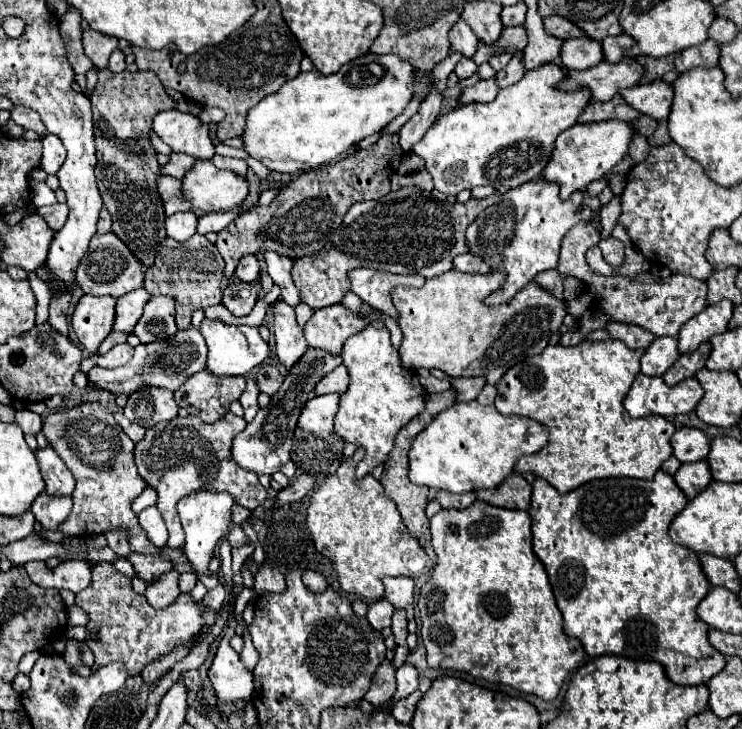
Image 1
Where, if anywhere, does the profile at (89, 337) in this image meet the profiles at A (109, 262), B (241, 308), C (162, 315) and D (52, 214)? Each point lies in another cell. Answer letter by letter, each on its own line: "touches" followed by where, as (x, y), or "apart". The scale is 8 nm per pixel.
A: touches (101, 295)
B: apart
C: apart
D: apart

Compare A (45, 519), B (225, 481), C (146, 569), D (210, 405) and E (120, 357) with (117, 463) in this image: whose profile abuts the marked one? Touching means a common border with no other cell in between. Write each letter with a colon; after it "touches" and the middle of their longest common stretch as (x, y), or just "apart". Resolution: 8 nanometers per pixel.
A: touches (69, 514)
B: touches (136, 467)
C: touches (143, 553)
D: apart
E: apart

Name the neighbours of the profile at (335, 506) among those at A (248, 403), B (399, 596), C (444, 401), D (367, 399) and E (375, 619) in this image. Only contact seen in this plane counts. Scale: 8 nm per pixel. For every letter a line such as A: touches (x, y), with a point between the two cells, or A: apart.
A: apart
B: touches (393, 576)
C: touches (398, 511)
D: touches (359, 461)
E: touches (375, 600)

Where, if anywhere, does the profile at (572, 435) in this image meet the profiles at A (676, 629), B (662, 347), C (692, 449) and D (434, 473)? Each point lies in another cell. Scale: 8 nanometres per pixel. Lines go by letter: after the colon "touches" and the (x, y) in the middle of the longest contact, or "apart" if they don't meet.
A: touches (595, 479)
B: touches (640, 360)
C: touches (670, 440)
D: touches (532, 419)

